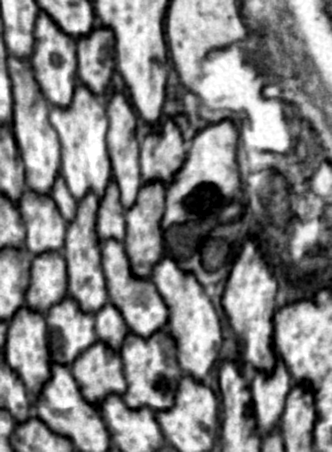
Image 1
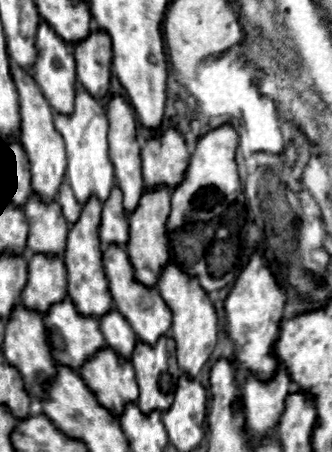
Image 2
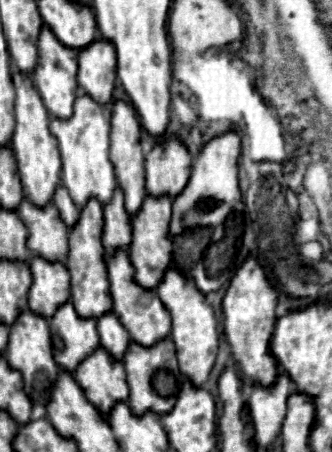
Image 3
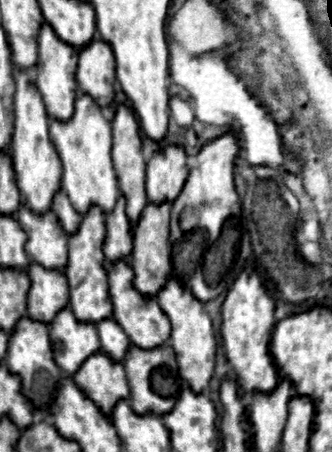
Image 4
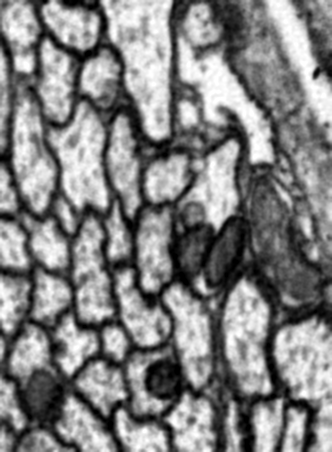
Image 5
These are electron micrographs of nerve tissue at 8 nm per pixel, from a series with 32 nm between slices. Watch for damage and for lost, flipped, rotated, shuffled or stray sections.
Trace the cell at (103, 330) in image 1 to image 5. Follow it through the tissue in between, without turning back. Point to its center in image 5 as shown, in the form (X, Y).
(115, 347)

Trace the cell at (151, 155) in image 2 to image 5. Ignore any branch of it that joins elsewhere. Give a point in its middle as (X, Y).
(167, 178)

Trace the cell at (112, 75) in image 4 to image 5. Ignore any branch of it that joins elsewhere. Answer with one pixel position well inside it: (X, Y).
(99, 76)

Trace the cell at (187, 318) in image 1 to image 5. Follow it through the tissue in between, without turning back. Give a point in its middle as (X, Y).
(192, 335)

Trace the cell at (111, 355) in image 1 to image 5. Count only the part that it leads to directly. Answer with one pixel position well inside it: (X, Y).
(102, 384)

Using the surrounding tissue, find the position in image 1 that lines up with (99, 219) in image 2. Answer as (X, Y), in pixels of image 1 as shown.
(97, 220)

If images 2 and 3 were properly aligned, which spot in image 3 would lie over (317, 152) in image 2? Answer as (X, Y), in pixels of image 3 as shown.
(320, 157)

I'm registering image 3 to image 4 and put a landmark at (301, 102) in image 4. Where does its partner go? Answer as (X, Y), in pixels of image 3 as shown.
(302, 99)

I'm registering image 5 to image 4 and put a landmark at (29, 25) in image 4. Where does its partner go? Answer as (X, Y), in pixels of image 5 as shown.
(27, 31)

